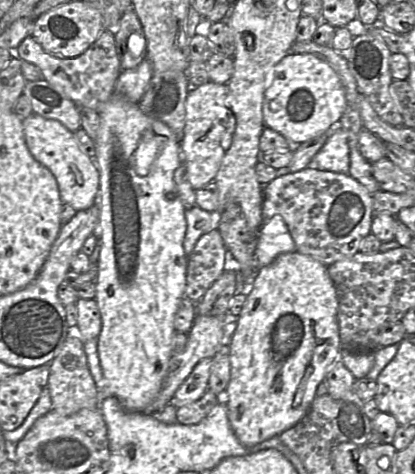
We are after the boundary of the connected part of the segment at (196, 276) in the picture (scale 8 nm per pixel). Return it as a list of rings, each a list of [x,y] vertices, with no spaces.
[[[218,229],[203,234],[188,255],[185,296],[197,303],[224,272],[226,248]]]

